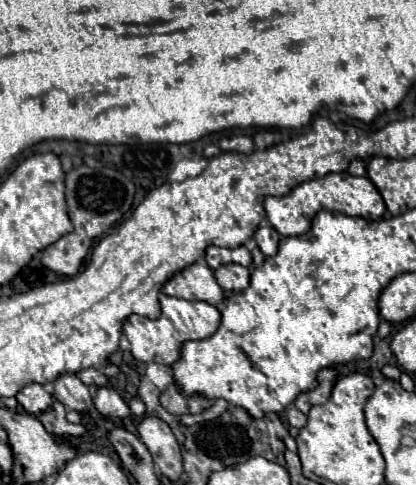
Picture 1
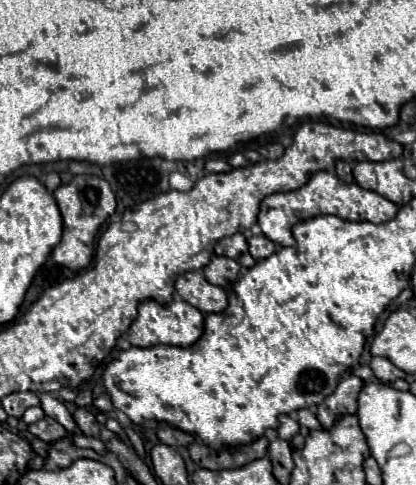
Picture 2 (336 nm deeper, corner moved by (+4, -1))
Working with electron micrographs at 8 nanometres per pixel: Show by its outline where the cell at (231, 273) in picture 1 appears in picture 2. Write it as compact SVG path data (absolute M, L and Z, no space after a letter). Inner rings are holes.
M214 256L210 260L210 264L204 268L204 276L210 284L216 284L224 290L230 290L236 280L238 280L238 274L240 274L240 264L232 258L220 258L220 256Z

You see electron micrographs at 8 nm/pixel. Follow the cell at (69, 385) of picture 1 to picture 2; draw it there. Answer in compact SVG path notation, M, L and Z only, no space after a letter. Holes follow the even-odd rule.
M76 408L74 412L74 420L78 424L78 428L86 434L86 436L98 436L100 432L100 424L96 422L94 414L88 408Z

